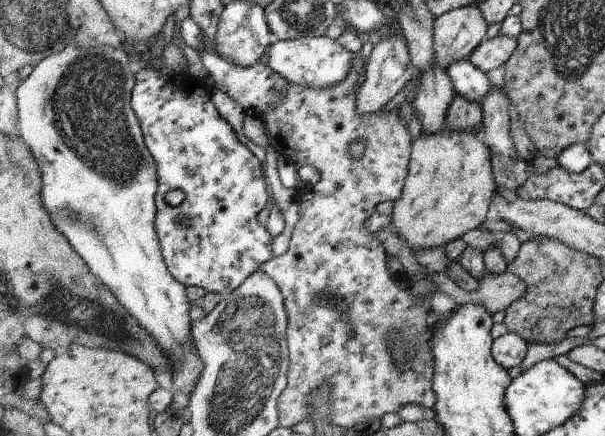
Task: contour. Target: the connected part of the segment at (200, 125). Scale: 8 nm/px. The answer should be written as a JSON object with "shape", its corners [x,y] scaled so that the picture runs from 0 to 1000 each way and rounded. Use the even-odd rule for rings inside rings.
{"shape":[[[235,158],[226,170],[226,197],[220,209],[220,243],[226,255],[228,268],[233,273],[245,337],[248,346],[253,346],[255,360],[261,372],[261,544],[266,562],[266,578],[281,626],[302,651],[332,658],[344,672],[347,672],[347,667],[350,667],[350,672],[364,672],[365,677],[383,672],[393,656],[398,656],[400,649],[405,647],[405,640],[410,640],[421,622],[430,619],[433,608],[450,589],[450,539],[446,539],[446,530],[443,530],[441,521],[430,516],[426,502],[423,502],[426,489],[430,489],[430,484],[440,475],[440,466],[443,466],[441,415],[436,415],[430,369],[410,346],[410,337],[403,337],[403,333],[390,319],[387,296],[380,291],[380,282],[377,282],[374,273],[364,268],[360,250],[354,245],[354,236],[350,236],[350,227],[347,227],[347,213],[344,213],[339,190],[332,188],[329,179],[322,179],[312,170],[288,170],[274,158],[266,163]],[[286,433],[298,433],[306,447],[304,461],[293,475],[278,470],[271,459],[274,443]]]}

